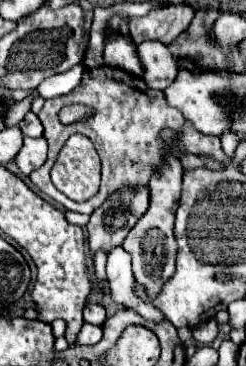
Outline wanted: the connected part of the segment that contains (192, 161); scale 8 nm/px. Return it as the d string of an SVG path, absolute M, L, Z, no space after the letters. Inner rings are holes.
M98 66L92 70L84 72L82 84L72 90L66 96L58 96L52 100L46 100L44 108L38 114L40 122L44 124L44 138L48 140L48 160L44 162L42 168L34 170L30 174L30 180L52 200L60 202L66 210L76 210L76 212L84 212L84 214L92 214L92 210L100 208L104 204L104 200L108 200L112 194L120 192L122 188L142 188L148 184L150 180L150 168L160 168L162 162L168 160L170 150L174 152L174 156L180 160L182 168L200 168L207 167L212 170L220 170L225 168L224 164L220 164L210 156L198 156L188 154L182 156L182 152L178 152L178 132L184 126L184 116L176 110L170 108L166 104L166 96L160 90L150 90L142 78L138 76L130 76L128 72L124 72L122 68L112 68L112 66ZM66 104L82 104L92 108L92 118L82 118L70 126L64 126L58 122L58 112L66 106ZM164 128L170 128L174 132L174 144L170 148L170 144L166 144L160 136L160 132ZM72 134L84 134L88 136L94 146L98 148L98 156L102 160L102 184L100 190L94 198L76 204L74 200L66 198L60 190L56 190L56 186L50 180L50 170L56 162L56 156L60 152L60 148L64 146L64 142L68 140L68 136Z

